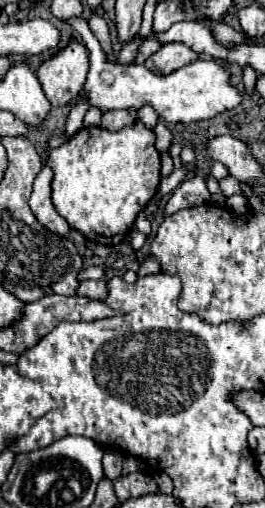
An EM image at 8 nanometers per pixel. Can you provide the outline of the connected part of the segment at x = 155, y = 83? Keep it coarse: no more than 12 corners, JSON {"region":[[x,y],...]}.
{"region":[[87,20],[85,100],[103,114],[151,106],[169,124],[241,104],[227,70],[195,60],[171,74],[109,62]]}

